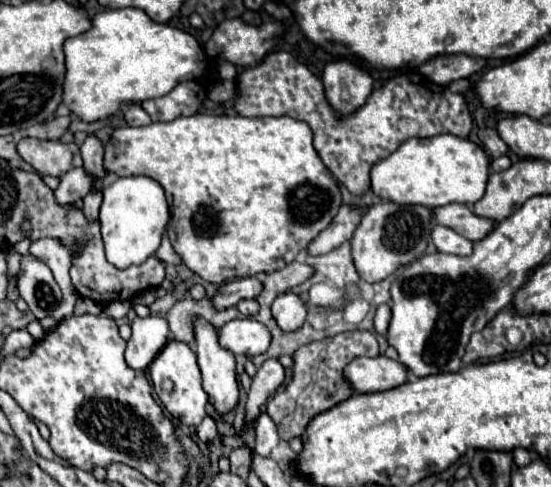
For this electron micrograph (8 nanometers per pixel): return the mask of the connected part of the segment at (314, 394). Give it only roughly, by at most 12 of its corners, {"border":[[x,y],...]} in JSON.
{"border":[[368,331],[294,353],[294,377],[266,413],[282,439],[302,437],[352,395],[342,369],[378,357]]}

